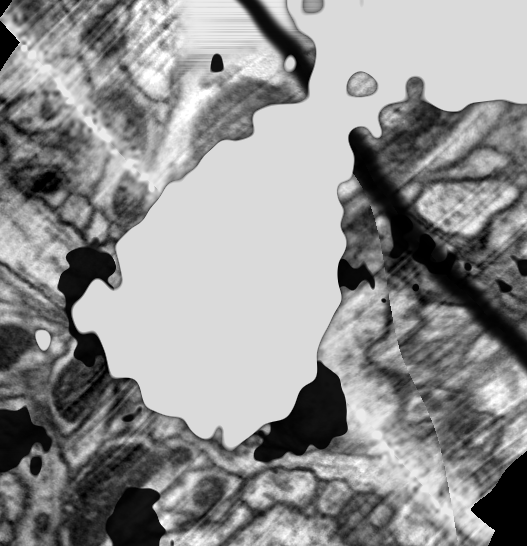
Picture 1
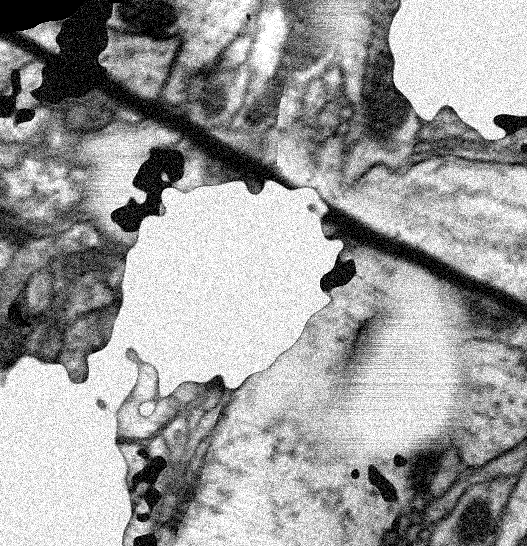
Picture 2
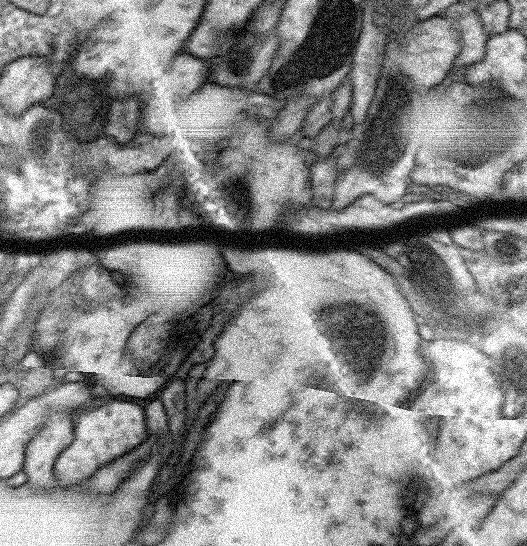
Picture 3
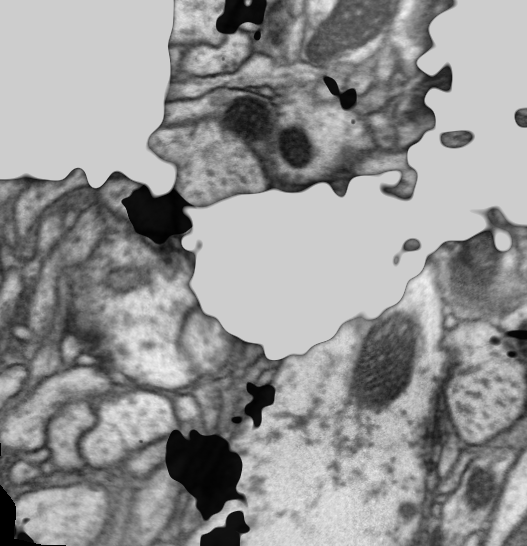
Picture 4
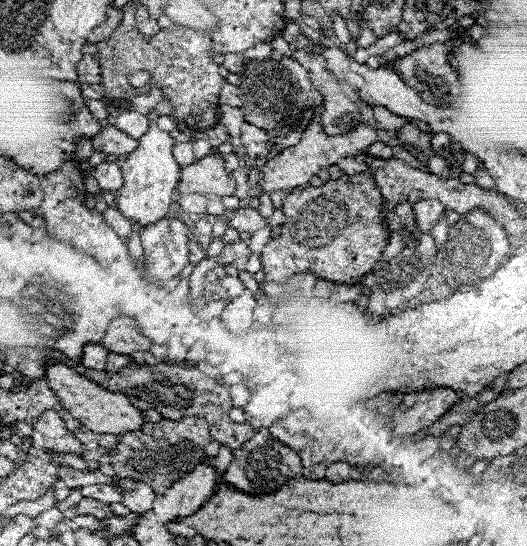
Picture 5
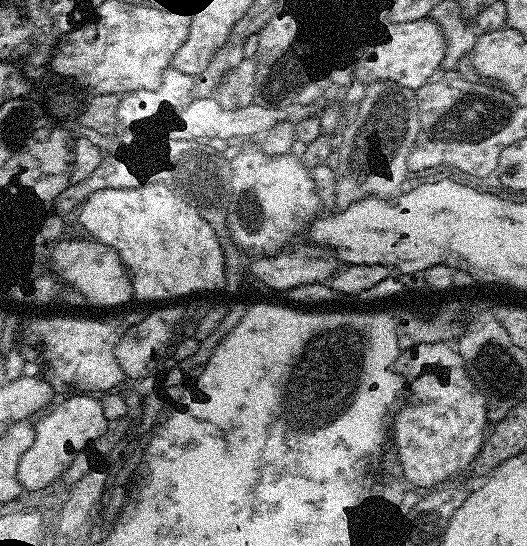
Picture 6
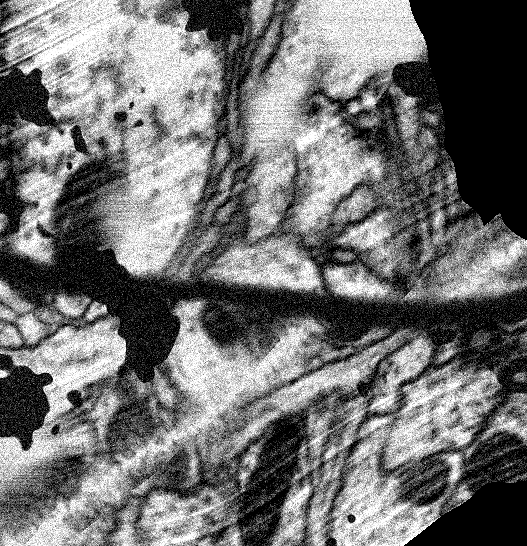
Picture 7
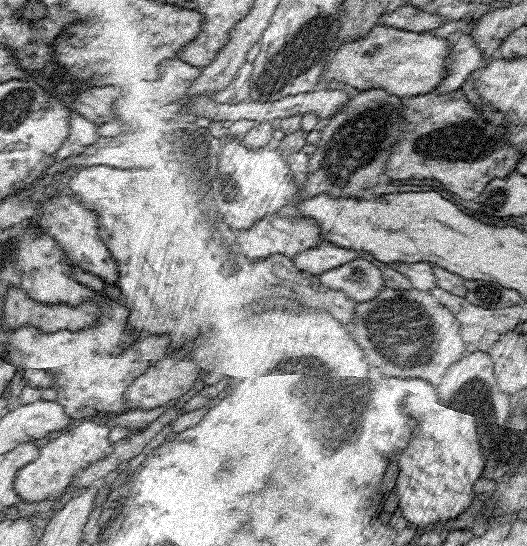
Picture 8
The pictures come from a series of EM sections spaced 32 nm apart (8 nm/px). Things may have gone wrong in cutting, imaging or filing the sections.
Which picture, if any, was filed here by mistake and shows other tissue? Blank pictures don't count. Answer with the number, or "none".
5

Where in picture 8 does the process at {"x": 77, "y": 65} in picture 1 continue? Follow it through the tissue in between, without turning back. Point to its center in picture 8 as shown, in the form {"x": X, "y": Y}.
{"x": 515, "y": 363}

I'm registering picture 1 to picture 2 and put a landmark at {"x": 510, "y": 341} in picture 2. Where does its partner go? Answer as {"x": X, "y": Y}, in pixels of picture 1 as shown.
{"x": 125, "y": 77}

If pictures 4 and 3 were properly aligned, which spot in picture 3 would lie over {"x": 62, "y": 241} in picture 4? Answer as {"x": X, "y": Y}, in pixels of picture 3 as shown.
{"x": 38, "y": 267}

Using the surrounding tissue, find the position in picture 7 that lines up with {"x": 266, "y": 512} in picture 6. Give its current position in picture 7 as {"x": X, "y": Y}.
{"x": 99, "y": 68}

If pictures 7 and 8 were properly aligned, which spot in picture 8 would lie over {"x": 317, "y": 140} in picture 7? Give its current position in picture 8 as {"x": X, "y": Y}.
{"x": 100, "y": 387}

